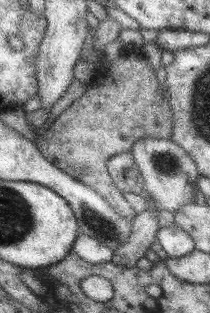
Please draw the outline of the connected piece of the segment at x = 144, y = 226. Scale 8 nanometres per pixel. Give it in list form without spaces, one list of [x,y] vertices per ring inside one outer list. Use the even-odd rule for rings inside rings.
[[[142,192],[141,196],[147,202],[148,208],[135,214],[130,222],[132,227],[127,240],[113,250],[112,264],[121,268],[136,266],[136,261],[145,256],[159,229],[160,208],[154,204],[154,200],[148,198],[146,192]]]

